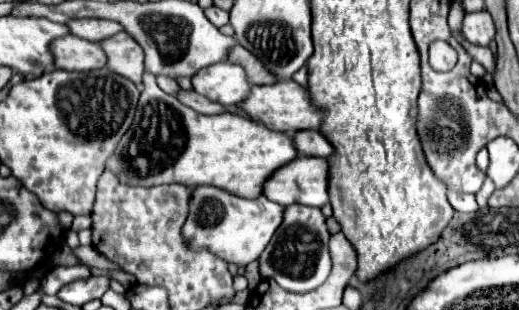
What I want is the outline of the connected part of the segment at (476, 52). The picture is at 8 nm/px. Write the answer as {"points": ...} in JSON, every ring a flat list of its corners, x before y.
{"points":[[458,38,460,42,462,42,462,46,466,46,466,50,470,52,470,56,476,60,476,62,480,62,490,74,494,74,496,72,496,60,494,60,494,56,492,56,492,52,490,52,490,48,480,48,480,46,472,46,472,44,468,44,468,42,464,42,462,38]]}

